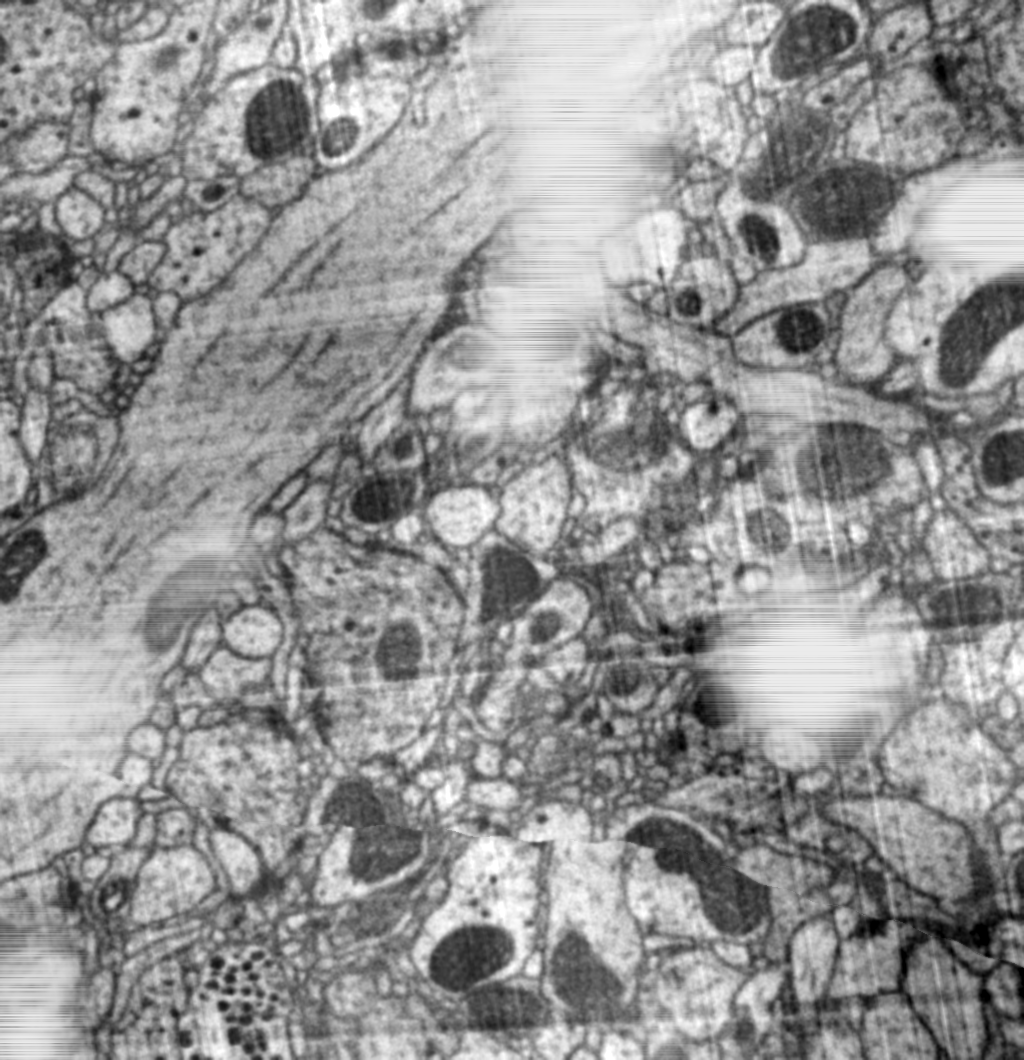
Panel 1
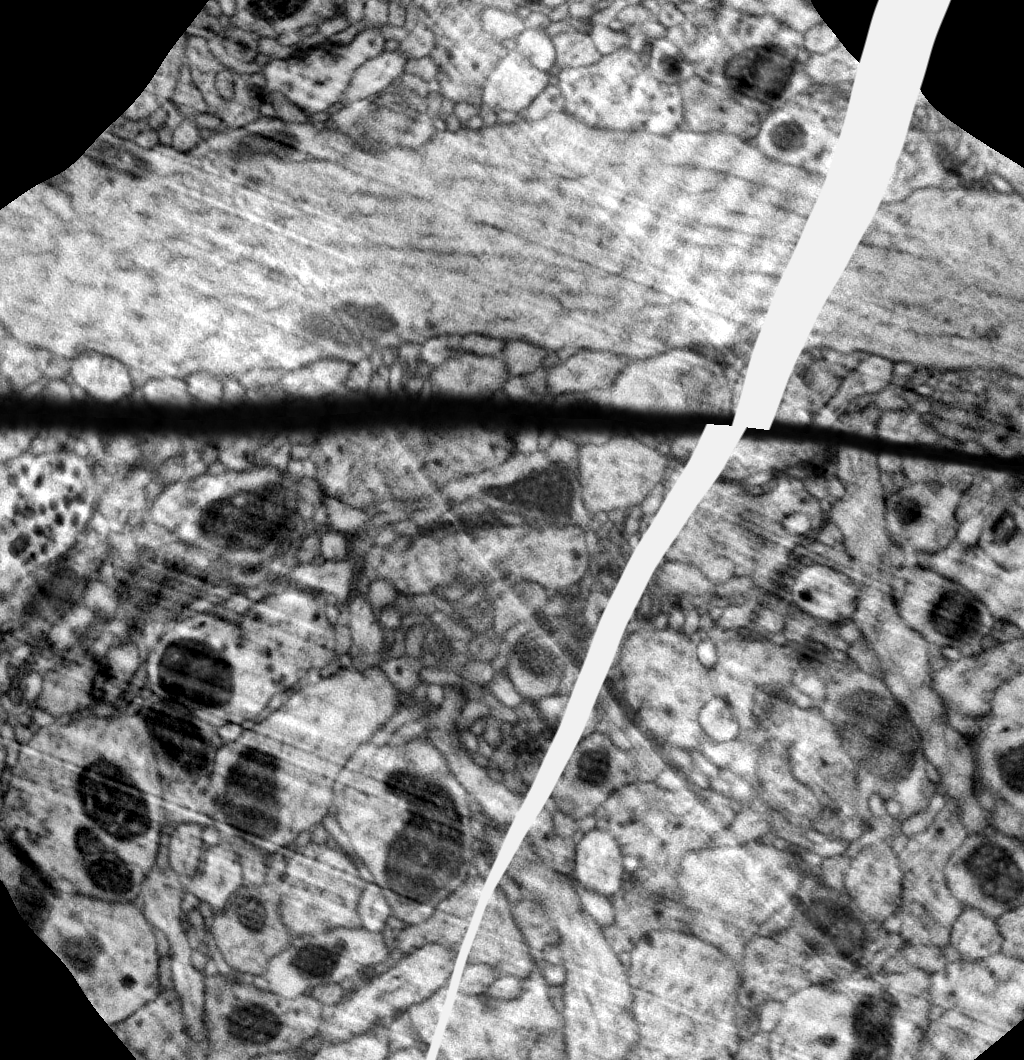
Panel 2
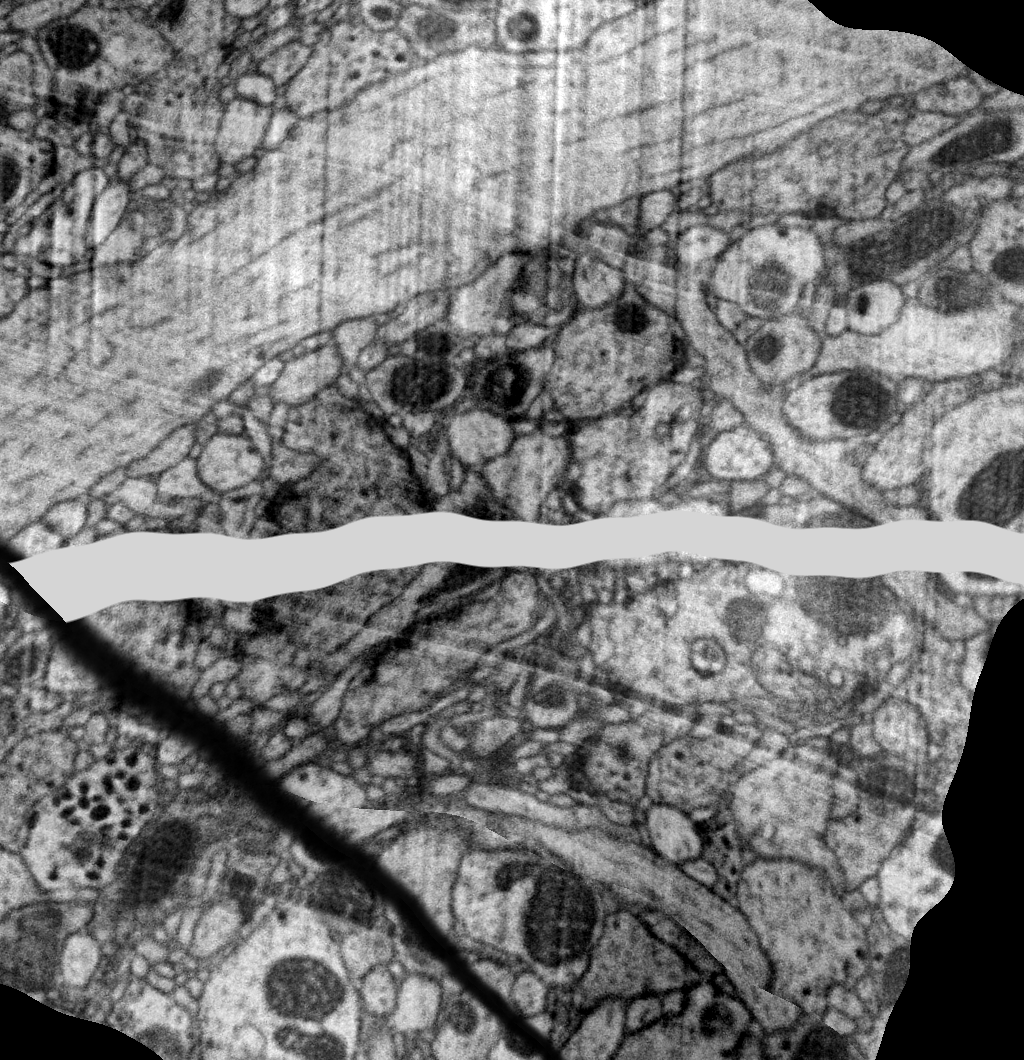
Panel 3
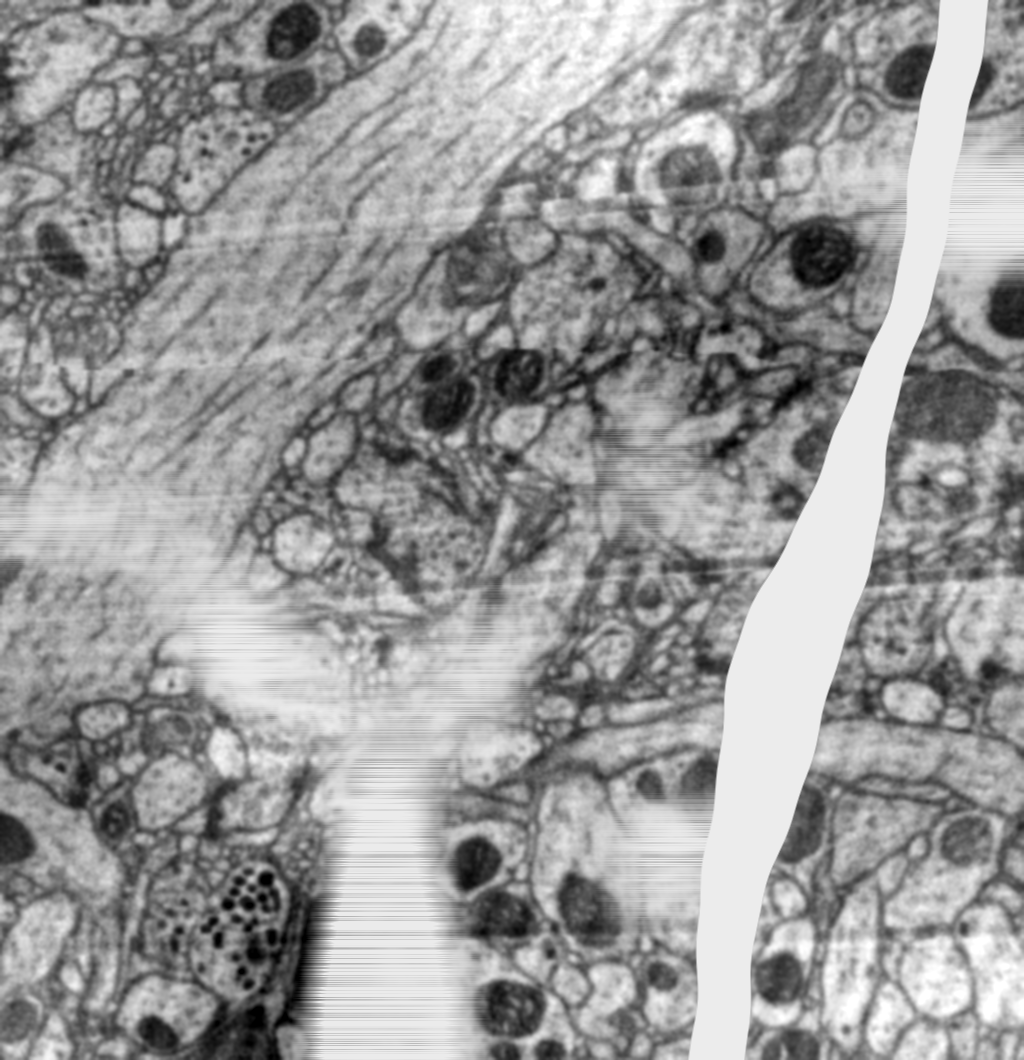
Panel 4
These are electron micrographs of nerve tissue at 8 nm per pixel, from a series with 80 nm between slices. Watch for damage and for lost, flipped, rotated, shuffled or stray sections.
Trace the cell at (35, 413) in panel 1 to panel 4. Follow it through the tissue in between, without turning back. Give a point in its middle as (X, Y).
(41, 353)

